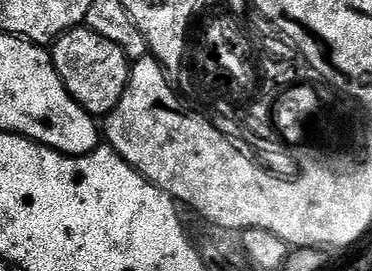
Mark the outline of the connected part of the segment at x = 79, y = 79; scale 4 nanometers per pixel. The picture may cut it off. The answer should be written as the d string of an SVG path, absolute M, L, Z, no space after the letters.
M79 26L68 30L52 44L54 65L72 98L95 118L105 118L120 102L130 81L132 62L108 38L100 38L92 29Z

